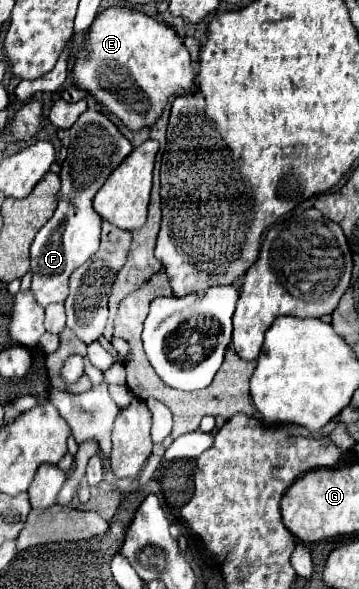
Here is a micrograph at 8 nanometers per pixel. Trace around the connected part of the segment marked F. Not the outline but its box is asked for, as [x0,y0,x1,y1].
[31,111,131,307]

